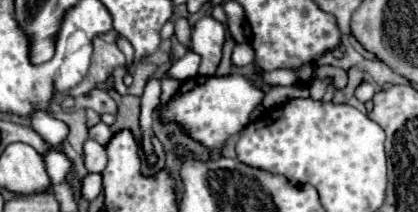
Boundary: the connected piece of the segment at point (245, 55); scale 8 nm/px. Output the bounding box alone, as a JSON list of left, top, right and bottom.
[232,43,254,67]

